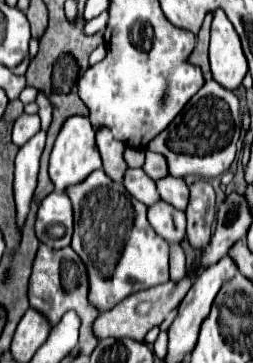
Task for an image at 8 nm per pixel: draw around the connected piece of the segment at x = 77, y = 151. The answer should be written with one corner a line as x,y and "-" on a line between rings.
68,117
54,141
52,153
50,153
50,179
56,185
56,191
64,191
66,187
80,183
82,179
86,179
86,175
90,175
92,171
100,169
102,161
98,159
98,149
96,149
96,141
94,141
94,127
90,125
88,117

